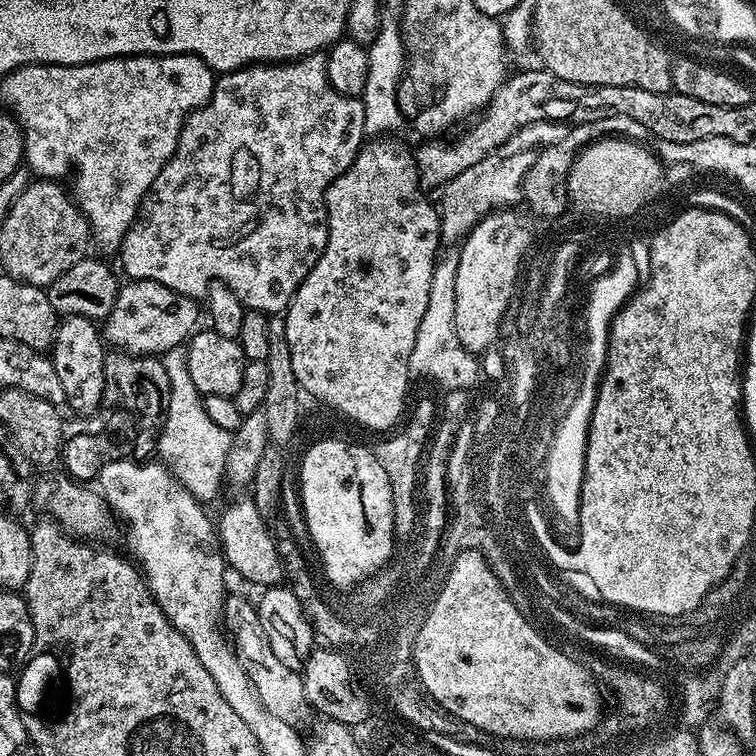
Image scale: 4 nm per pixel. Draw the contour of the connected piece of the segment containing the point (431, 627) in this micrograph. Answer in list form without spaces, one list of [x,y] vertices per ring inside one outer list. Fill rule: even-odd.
[[[468,549],[458,554],[433,604],[436,611],[432,613],[428,624],[425,624],[419,649],[414,656],[416,675],[419,687],[434,697],[448,715],[457,716],[462,722],[470,722],[470,726],[478,726],[478,730],[486,730],[495,736],[529,742],[571,741],[573,738],[587,736],[601,723],[599,720],[604,712],[604,700],[600,697],[602,688],[597,677],[578,661],[553,652],[547,635],[540,633],[539,636],[532,629],[532,620],[520,612],[508,597],[506,589],[478,549]],[[474,624],[488,628],[490,644],[488,640],[476,640],[472,646],[474,650],[470,650],[472,658],[454,654],[454,648],[456,652],[460,648],[460,638],[474,638]]]

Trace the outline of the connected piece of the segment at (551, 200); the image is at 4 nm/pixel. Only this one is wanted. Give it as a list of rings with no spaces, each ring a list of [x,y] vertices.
[[[622,114],[616,115],[615,118],[598,118],[598,122],[573,124],[565,130],[558,142],[540,149],[540,156],[534,162],[534,166],[530,166],[530,170],[524,175],[524,183],[522,185],[523,199],[526,201],[526,204],[528,200],[529,206],[540,215],[540,218],[546,218],[553,212],[559,212],[560,209],[568,206],[570,201],[566,190],[561,188],[564,172],[568,173],[577,156],[593,140],[619,138],[644,142],[649,139],[649,136],[650,133],[646,130],[646,126],[642,126],[642,122],[634,122],[634,118],[626,118],[624,120]]]

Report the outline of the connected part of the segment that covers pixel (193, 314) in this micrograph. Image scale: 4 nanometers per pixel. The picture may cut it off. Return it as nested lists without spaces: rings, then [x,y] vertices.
[[[128,280],[127,283],[121,287],[120,293],[116,296],[116,301],[114,302],[114,306],[110,310],[110,314],[104,317],[102,321],[102,336],[105,341],[113,349],[123,350],[125,352],[129,352],[132,356],[155,356],[159,357],[161,354],[165,352],[169,352],[172,348],[179,348],[181,345],[185,343],[197,331],[198,325],[196,323],[199,322],[201,316],[202,320],[202,308],[197,301],[190,299],[186,294],[178,294],[174,290],[170,290],[170,286],[162,286],[162,282],[150,282],[149,280]]]

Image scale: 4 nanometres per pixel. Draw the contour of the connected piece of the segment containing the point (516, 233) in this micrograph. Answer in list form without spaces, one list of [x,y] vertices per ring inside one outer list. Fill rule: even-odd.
[[[497,210],[493,212],[491,216],[486,216],[483,220],[479,220],[479,222],[477,222],[477,224],[472,227],[472,231],[464,237],[458,248],[460,261],[458,262],[458,282],[454,286],[454,290],[456,293],[458,293],[458,298],[454,298],[454,326],[456,327],[456,333],[458,334],[458,342],[460,345],[466,349],[467,352],[471,352],[473,354],[483,354],[497,343],[496,335],[498,335],[500,332],[500,323],[502,323],[504,320],[504,311],[507,310],[508,303],[510,303],[512,300],[512,295],[515,294],[516,296],[518,292],[518,282],[516,286],[516,279],[519,278],[520,280],[522,276],[522,270],[520,274],[520,263],[523,262],[524,251],[526,251],[528,248],[528,228],[512,212],[515,211]]]

